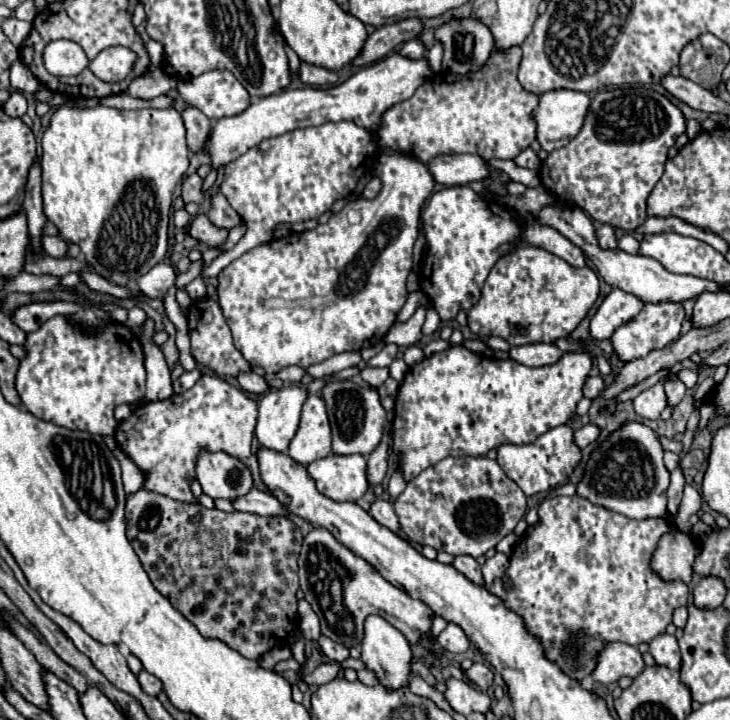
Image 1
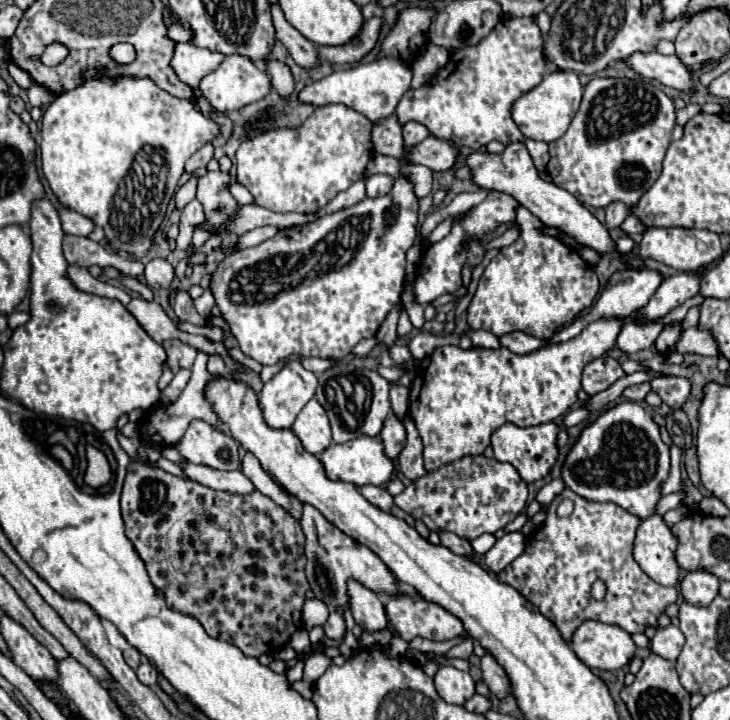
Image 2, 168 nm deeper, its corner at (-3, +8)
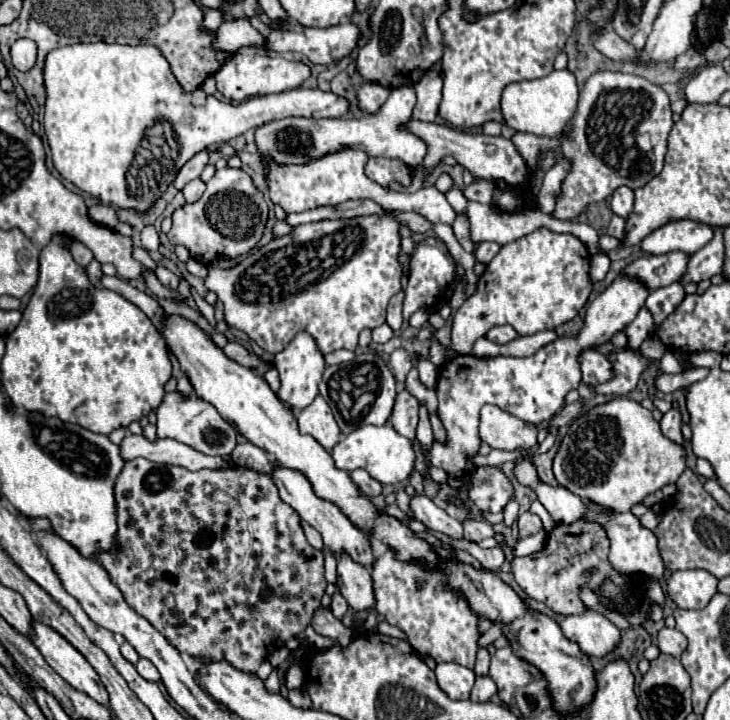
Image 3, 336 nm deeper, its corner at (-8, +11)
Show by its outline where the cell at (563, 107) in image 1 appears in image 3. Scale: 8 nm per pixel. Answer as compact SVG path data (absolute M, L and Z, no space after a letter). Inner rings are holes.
M551 71L547 77L533 81L517 81L509 83L501 93L501 113L503 123L515 131L533 133L541 137L553 137L563 133L569 119L575 115L575 105L579 99L579 89L573 73Z

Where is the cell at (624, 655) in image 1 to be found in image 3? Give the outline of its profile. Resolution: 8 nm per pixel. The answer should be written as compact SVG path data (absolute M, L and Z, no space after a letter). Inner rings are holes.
M583 611L581 615L567 615L559 621L563 635L577 643L585 655L603 657L619 643L619 629L597 611Z

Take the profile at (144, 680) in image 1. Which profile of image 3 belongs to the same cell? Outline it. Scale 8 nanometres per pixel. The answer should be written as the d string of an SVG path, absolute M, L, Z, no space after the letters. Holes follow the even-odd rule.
M139 659L139 663L135 665L137 673L147 679L147 681L159 681L159 671L155 669L155 665L149 659Z

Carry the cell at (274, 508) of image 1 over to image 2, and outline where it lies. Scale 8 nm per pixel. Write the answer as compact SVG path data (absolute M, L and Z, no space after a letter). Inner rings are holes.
M186 462L184 472L192 480L214 490L224 490L224 492L240 494L240 496L252 494L256 490L254 484L242 472L214 472L212 468L198 468L196 464L190 464L190 462Z

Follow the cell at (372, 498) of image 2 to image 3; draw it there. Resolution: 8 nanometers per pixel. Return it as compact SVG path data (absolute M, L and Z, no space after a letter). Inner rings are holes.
M355 469L355 471L351 471L349 475L351 475L353 483L361 489L363 495L367 495L367 497L381 495L381 483L375 481L375 479L365 471L365 469Z

